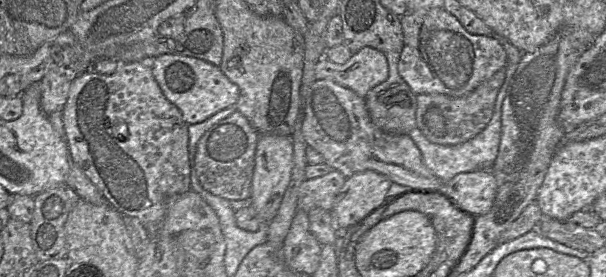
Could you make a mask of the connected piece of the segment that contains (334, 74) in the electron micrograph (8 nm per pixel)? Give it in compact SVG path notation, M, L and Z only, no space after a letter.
M364 47L344 64L322 58L316 64L315 78L332 80L365 98L370 89L388 78L388 63L382 52Z

